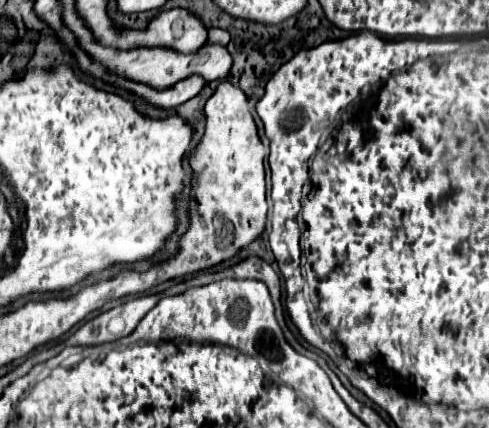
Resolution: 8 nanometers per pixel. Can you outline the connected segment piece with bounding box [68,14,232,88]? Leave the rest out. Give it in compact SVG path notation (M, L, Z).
M76 14L72 18L72 24L68 24L68 28L76 34L82 48L96 62L106 64L110 70L114 70L114 72L118 72L118 74L134 80L134 82L144 82L144 84L150 84L154 88L168 88L168 86L176 84L178 80L184 80L184 78L194 76L194 74L200 74L206 82L222 80L222 78L228 76L228 72L232 68L232 56L230 56L228 48L222 46L222 44L204 44L204 48L198 48L196 52L190 52L190 54L176 52L176 50L170 50L170 48L130 48L130 50L120 50L120 48L100 44L88 32L88 28L84 28L84 20L80 20L80 16L76 16Z

